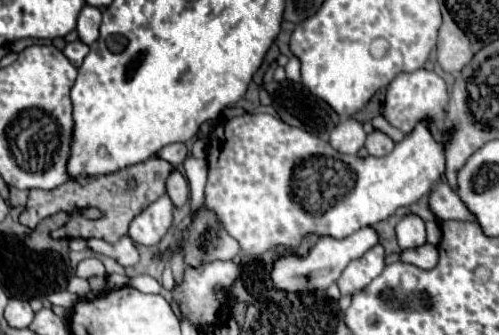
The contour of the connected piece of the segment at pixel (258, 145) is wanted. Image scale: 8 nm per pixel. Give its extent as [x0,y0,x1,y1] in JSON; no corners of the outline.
[205,113,445,255]

